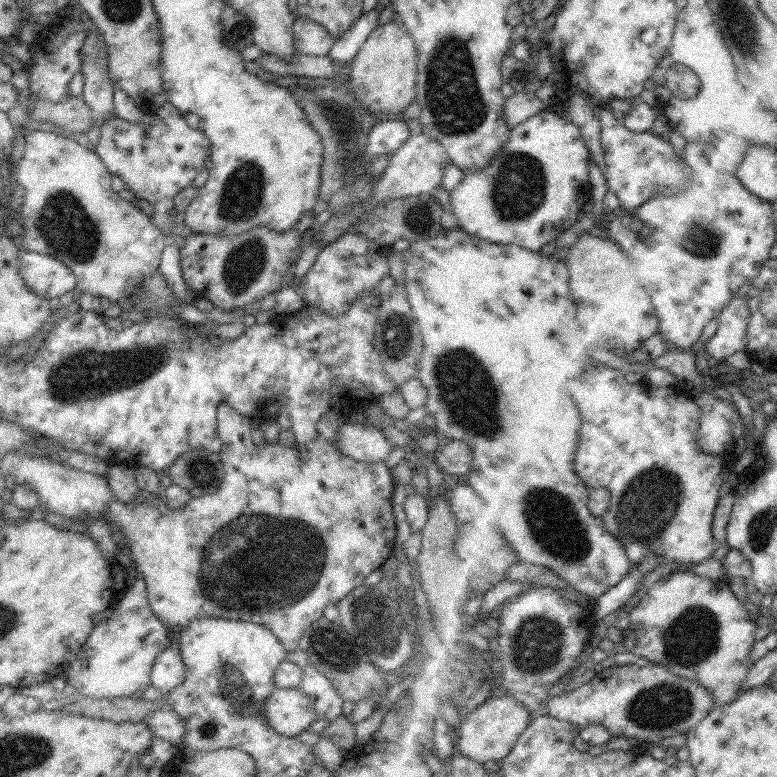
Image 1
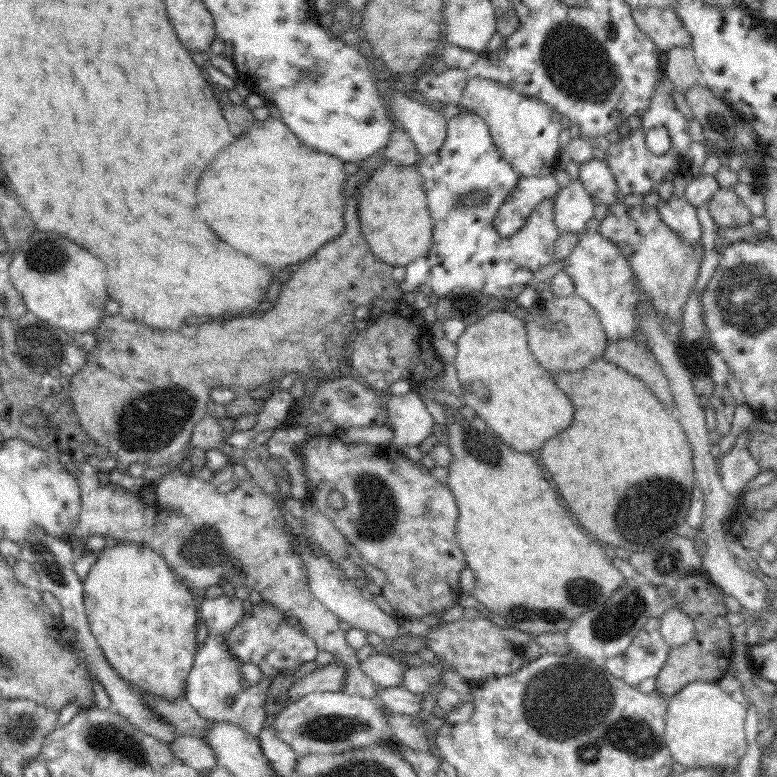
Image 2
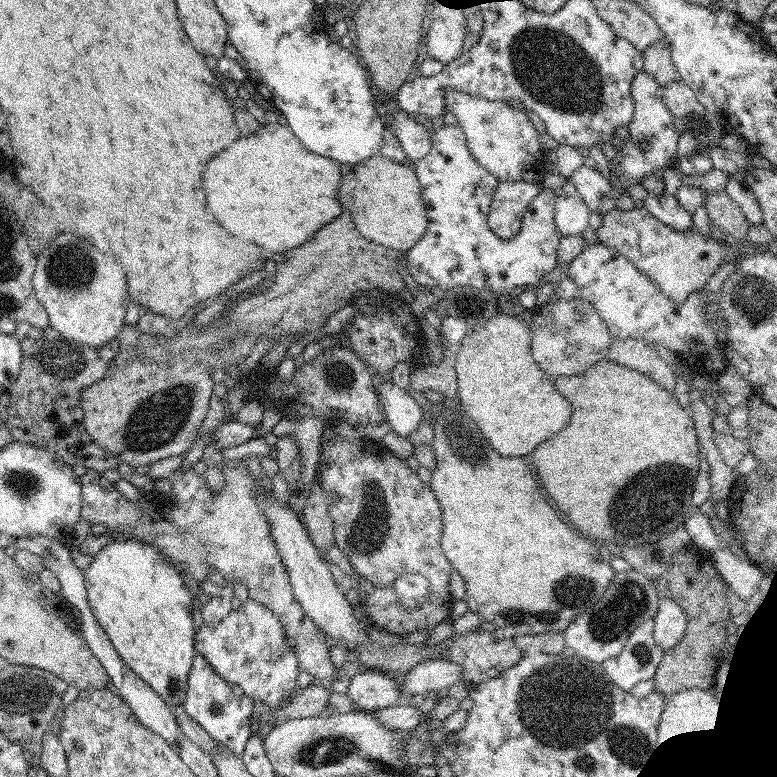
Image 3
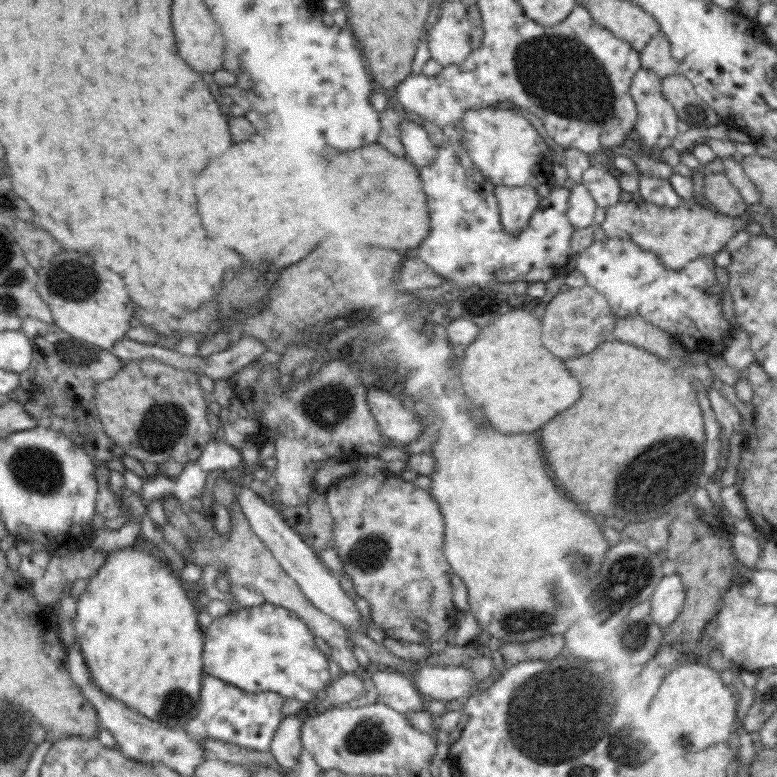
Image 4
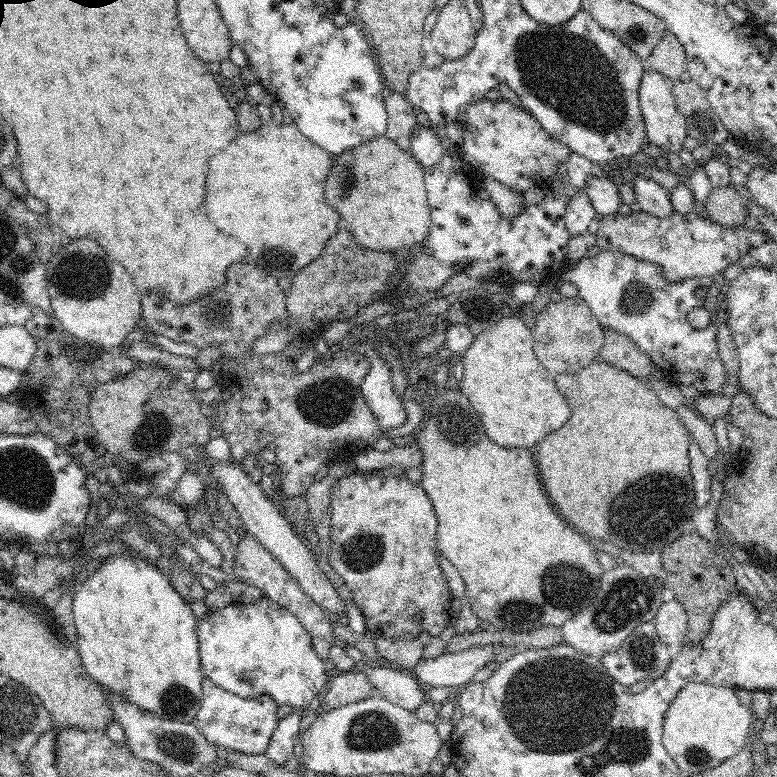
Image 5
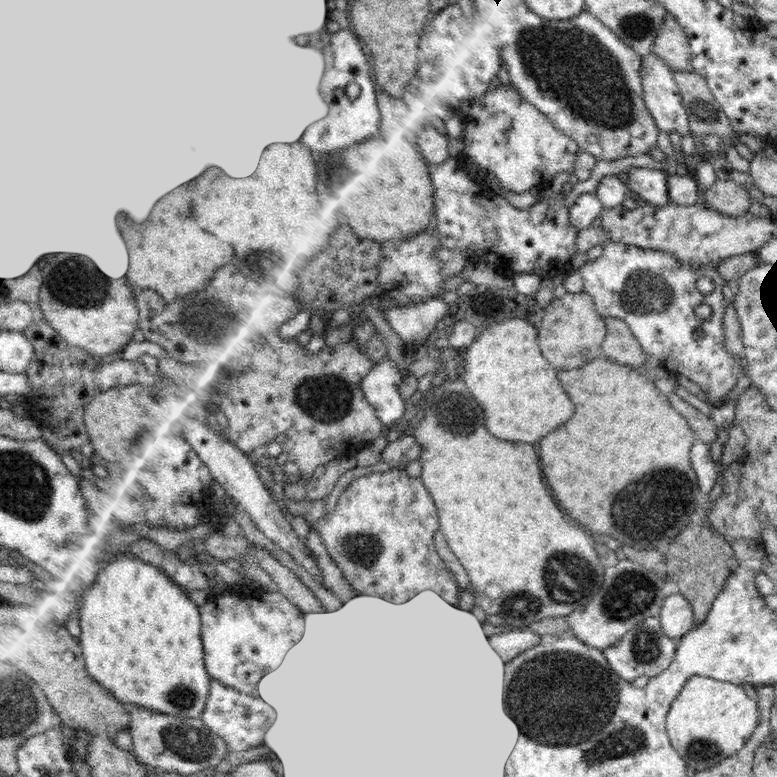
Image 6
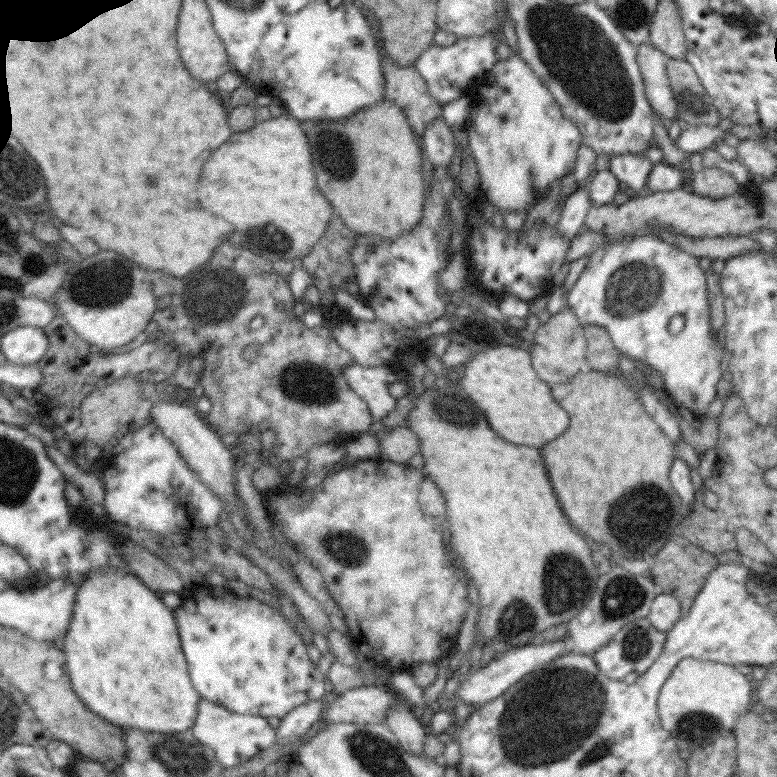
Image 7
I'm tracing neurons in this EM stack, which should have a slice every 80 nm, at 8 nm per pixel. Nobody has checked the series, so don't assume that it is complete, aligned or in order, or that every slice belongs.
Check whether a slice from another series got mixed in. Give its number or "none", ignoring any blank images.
1

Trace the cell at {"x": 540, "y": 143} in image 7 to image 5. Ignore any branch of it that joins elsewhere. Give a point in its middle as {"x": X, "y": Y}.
{"x": 504, "y": 142}

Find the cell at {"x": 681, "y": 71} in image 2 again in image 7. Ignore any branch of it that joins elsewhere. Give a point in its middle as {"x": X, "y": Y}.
{"x": 668, "y": 34}

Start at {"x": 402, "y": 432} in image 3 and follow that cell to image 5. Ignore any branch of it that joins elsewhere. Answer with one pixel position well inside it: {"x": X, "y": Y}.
{"x": 378, "y": 391}

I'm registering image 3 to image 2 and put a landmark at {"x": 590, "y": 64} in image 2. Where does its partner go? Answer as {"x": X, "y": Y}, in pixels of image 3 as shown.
{"x": 565, "y": 67}

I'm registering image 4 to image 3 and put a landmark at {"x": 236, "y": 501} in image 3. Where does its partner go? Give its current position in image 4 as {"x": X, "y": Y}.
{"x": 239, "y": 522}

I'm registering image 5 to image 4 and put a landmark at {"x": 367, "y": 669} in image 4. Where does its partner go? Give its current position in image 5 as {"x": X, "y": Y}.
{"x": 362, "y": 667}

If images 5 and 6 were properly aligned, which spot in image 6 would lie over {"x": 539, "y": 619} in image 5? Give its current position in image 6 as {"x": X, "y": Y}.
{"x": 544, "y": 612}

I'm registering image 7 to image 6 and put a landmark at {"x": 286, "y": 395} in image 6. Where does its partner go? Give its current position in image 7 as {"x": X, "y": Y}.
{"x": 275, "y": 378}

